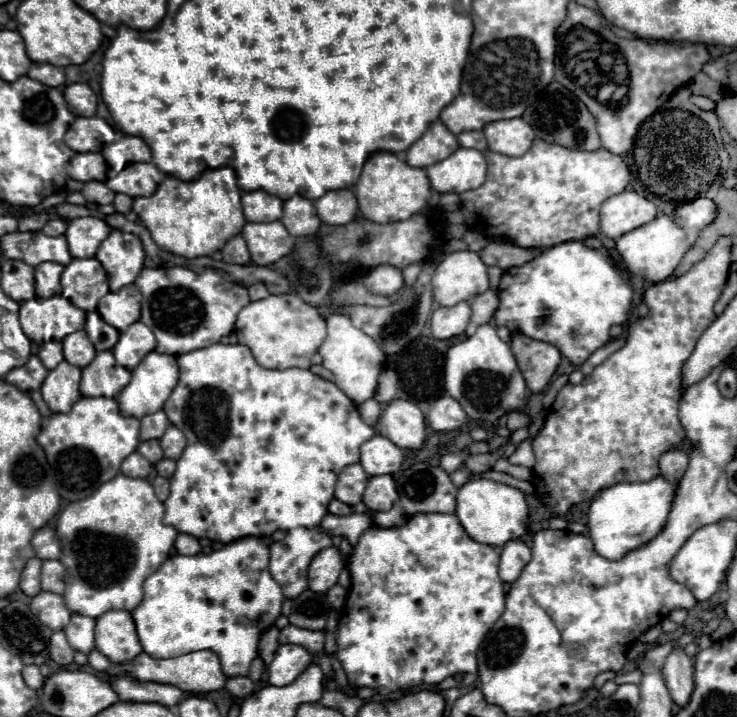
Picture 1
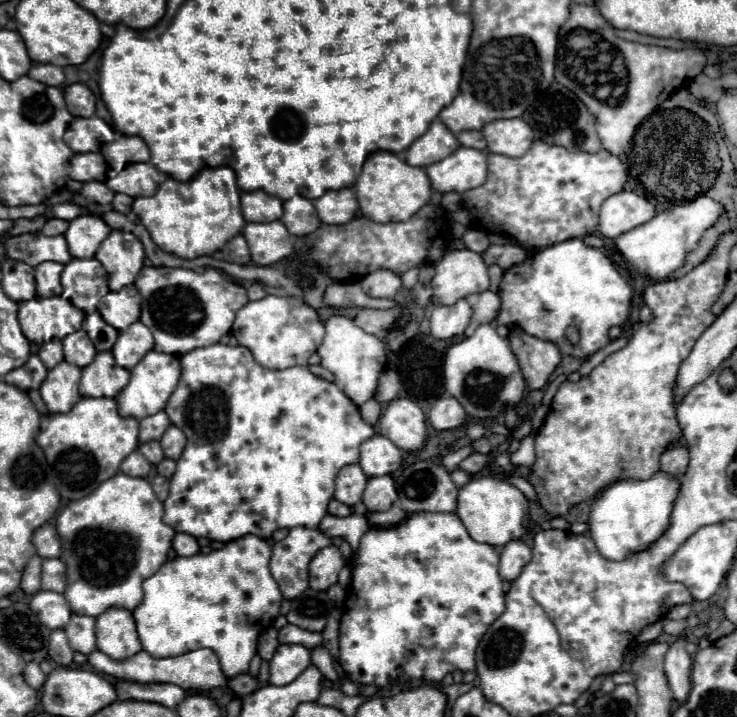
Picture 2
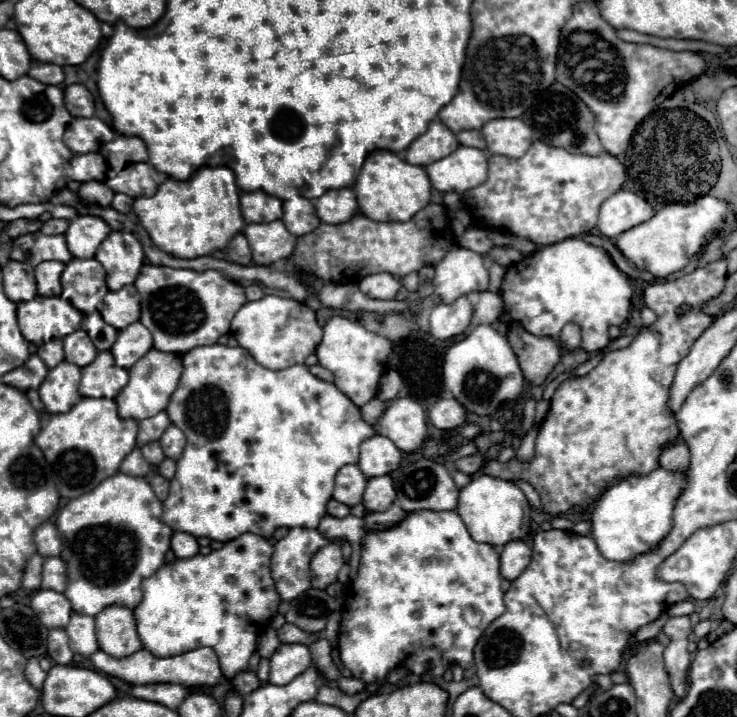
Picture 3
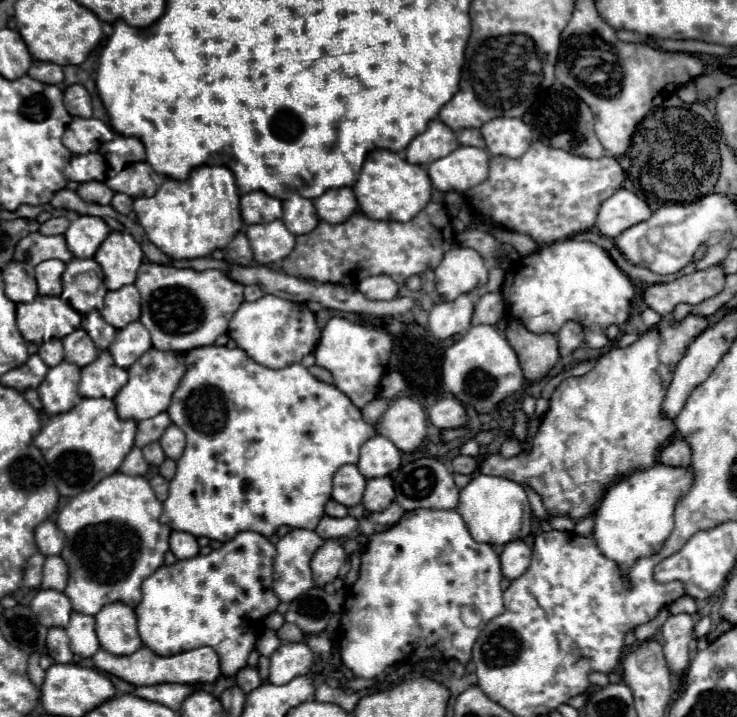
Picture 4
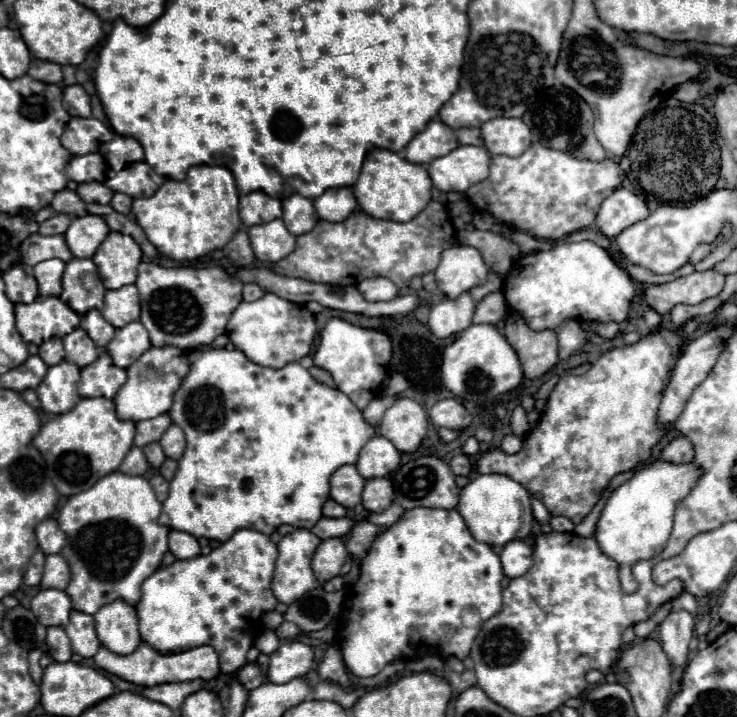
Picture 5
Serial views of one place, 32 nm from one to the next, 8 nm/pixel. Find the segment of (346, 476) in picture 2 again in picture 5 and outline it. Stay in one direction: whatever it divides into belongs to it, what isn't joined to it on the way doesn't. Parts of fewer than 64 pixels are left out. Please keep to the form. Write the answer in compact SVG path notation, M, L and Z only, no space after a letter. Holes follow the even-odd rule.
M342 466L332 474L330 498L344 508L354 508L362 500L366 480L360 476L356 466Z

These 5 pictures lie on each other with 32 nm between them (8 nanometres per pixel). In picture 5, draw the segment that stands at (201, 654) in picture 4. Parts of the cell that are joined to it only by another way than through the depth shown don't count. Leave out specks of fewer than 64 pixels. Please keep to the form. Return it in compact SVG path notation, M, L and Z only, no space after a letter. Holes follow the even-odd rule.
M140 644L136 652L128 656L118 656L112 654L106 648L100 648L98 654L94 656L94 664L110 674L120 676L122 680L128 680L138 686L156 686L156 684L166 684L166 682L190 682L190 680L212 680L220 674L220 664L218 664L218 654L214 652L212 646L198 646L186 652L176 652L176 654L160 654L148 644Z

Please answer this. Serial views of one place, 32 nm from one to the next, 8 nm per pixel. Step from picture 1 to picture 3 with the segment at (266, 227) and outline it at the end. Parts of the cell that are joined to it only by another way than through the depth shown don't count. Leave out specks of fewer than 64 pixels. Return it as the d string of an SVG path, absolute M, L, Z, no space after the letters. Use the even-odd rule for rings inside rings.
M282 220L266 224L246 224L244 236L252 250L252 260L260 266L270 266L278 260L288 258L294 252L296 236L292 236Z

